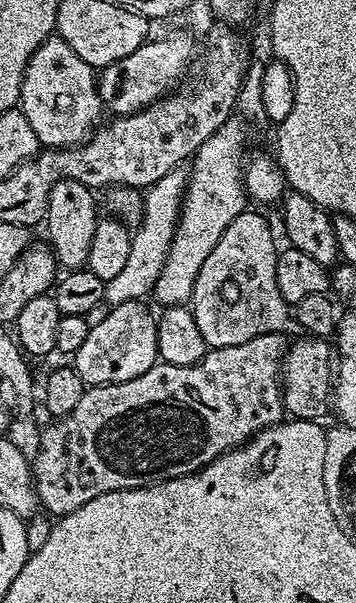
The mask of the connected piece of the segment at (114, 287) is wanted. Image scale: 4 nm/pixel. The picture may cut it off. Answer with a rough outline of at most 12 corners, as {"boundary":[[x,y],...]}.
{"boundary":[[189,170],[151,182],[109,306],[147,298],[176,234]]}

